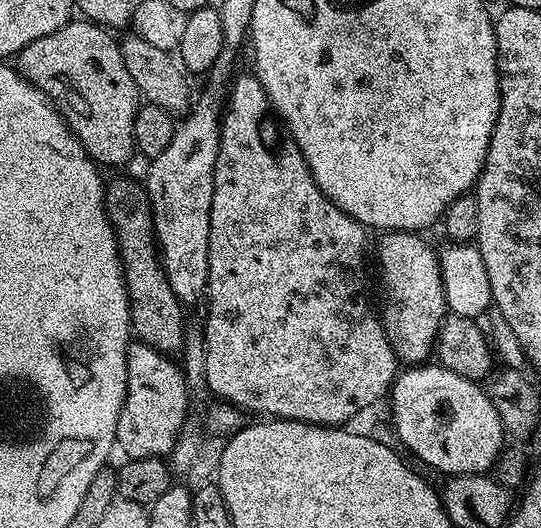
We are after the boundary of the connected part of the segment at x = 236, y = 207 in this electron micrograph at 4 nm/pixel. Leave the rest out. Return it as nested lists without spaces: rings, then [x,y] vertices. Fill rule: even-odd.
[[[255,74],[240,75],[231,80],[230,90],[226,95],[226,106],[222,111],[222,120],[220,122],[220,148],[218,149],[218,161],[214,165],[214,193],[212,194],[212,204],[210,205],[210,249],[208,250],[208,290],[206,292],[206,304],[208,303],[208,320],[202,323],[202,330],[205,339],[206,353],[206,381],[208,382],[211,394],[217,400],[231,403],[233,407],[239,407],[245,413],[251,413],[256,417],[271,417],[273,419],[297,419],[303,423],[318,423],[321,425],[344,425],[347,419],[355,417],[359,411],[364,411],[367,407],[372,407],[380,398],[387,396],[391,392],[392,384],[396,382],[398,374],[398,360],[392,344],[388,341],[388,335],[384,332],[384,324],[381,316],[372,312],[372,307],[368,304],[368,299],[364,296],[364,258],[369,258],[370,243],[368,247],[368,235],[364,224],[360,223],[354,217],[350,217],[342,209],[338,209],[338,205],[334,205],[322,193],[322,189],[318,189],[318,185],[314,181],[314,177],[310,173],[308,163],[302,157],[302,153],[298,149],[296,140],[287,134],[285,128],[278,122],[277,116],[274,114],[272,105],[268,101],[266,89],[260,84],[260,80]]]

